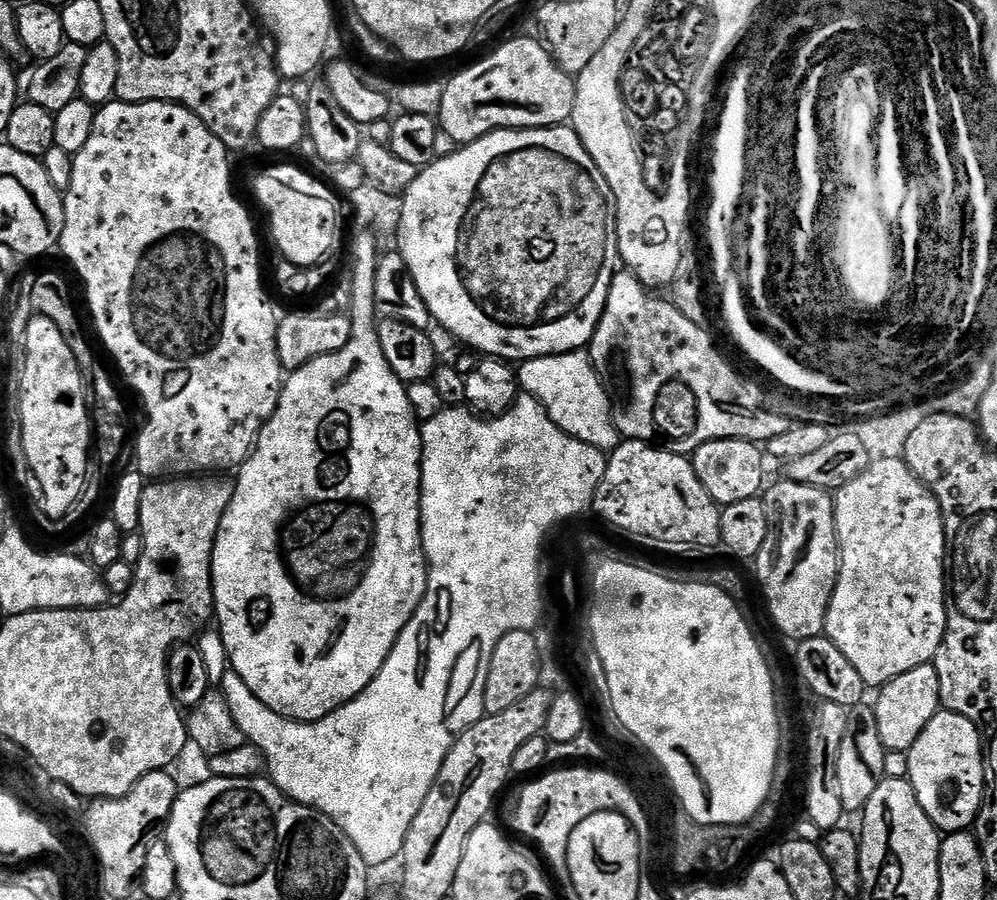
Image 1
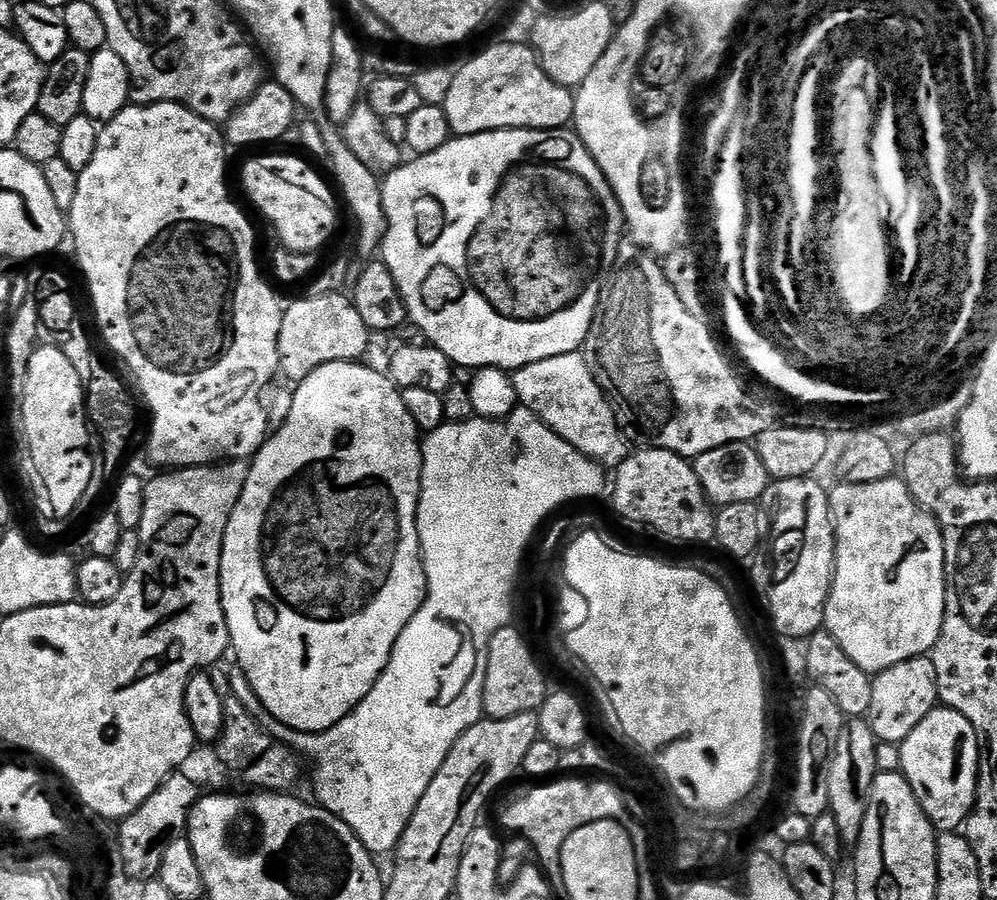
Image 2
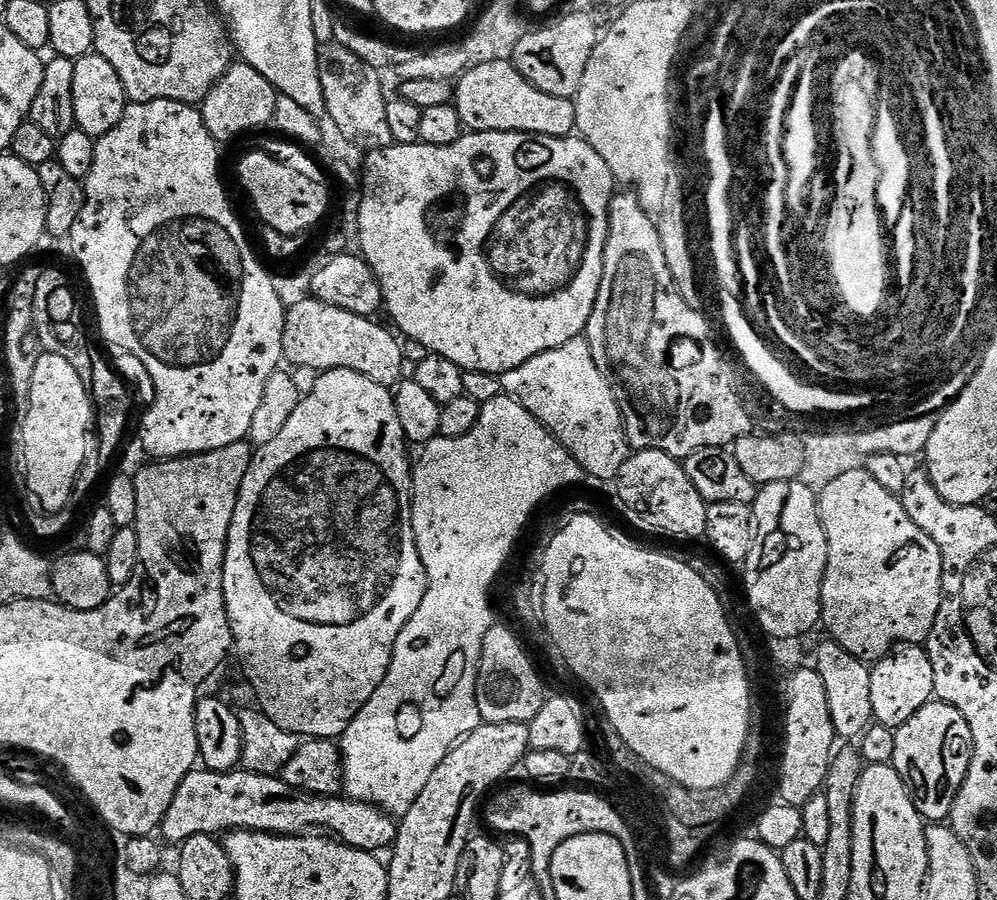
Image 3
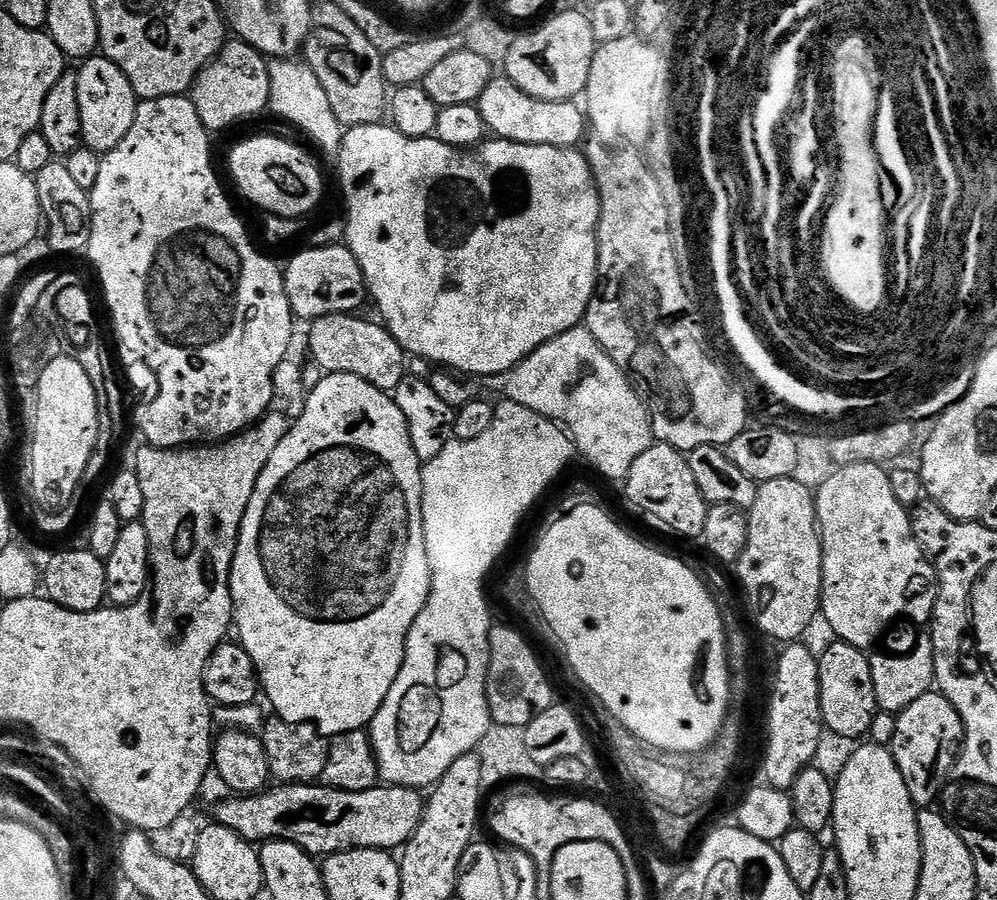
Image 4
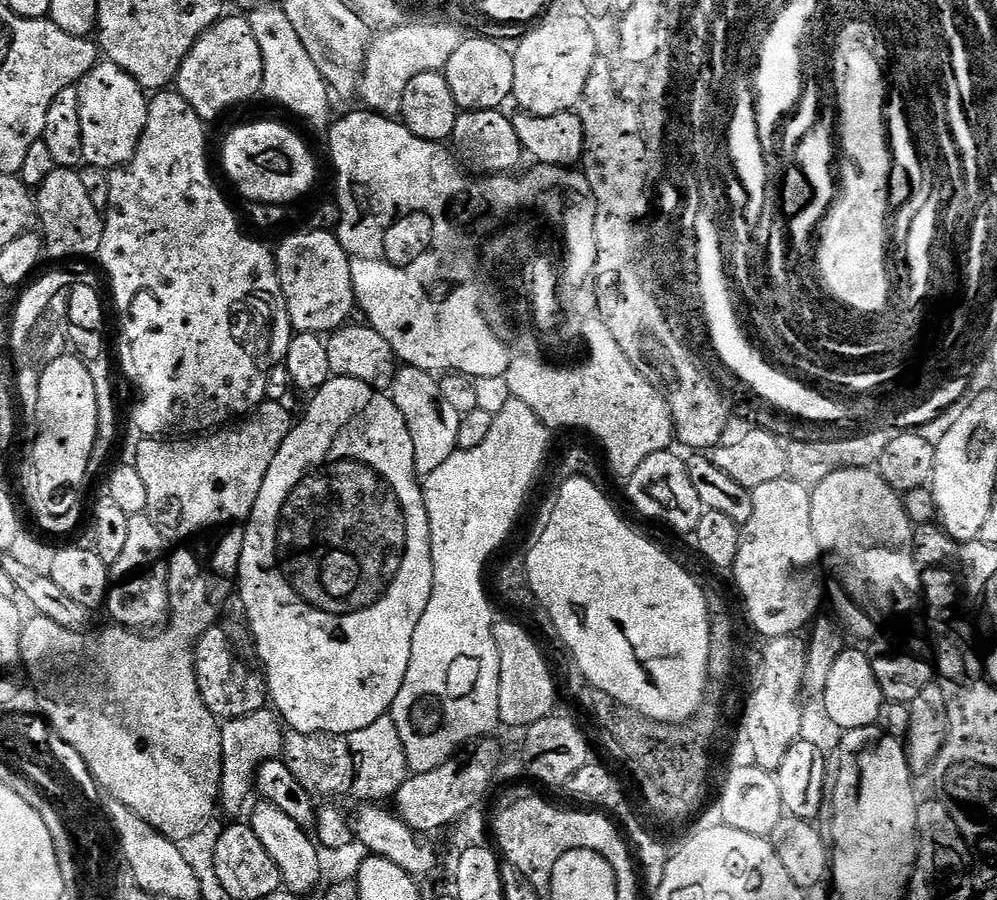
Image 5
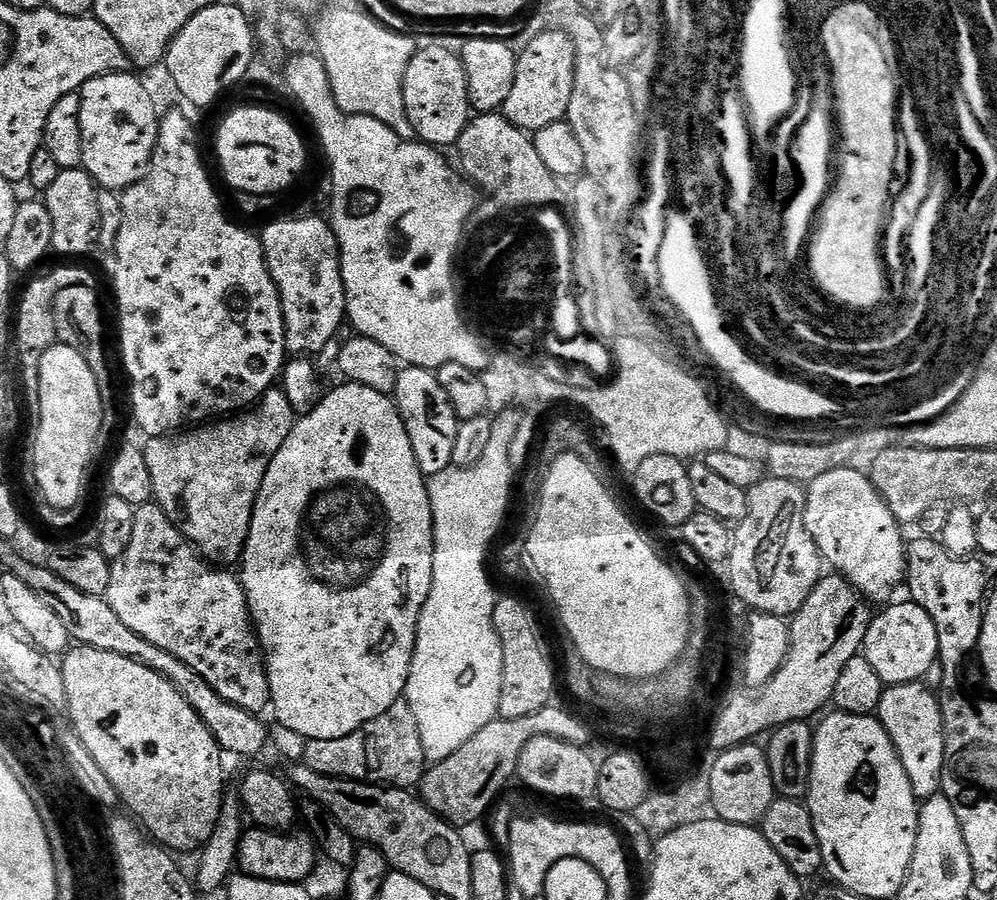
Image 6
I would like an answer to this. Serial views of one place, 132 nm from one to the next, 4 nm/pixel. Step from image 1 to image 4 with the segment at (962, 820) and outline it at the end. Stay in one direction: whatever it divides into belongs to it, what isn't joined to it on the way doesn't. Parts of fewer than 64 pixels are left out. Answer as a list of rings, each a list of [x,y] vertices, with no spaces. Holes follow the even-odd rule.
[[[933,690],[922,694],[918,702],[906,706],[906,710],[896,716],[896,729],[890,745],[890,751],[902,778],[906,782],[906,790],[910,790],[910,798],[918,806],[932,806],[941,799],[945,784],[948,783],[948,775],[952,773],[952,767],[956,765],[956,758],[960,755],[960,749],[964,742],[964,727],[962,718],[954,706],[939,691]]]

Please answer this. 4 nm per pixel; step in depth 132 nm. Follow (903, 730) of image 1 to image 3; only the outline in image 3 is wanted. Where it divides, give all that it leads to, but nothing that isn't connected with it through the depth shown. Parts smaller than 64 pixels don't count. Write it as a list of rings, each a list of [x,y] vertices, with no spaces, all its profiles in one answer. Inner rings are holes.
[[[904,646],[893,650],[882,659],[871,665],[870,674],[870,706],[872,719],[875,723],[890,729],[902,727],[922,706],[931,704],[936,691],[934,690],[934,666],[930,666],[927,647]]]

